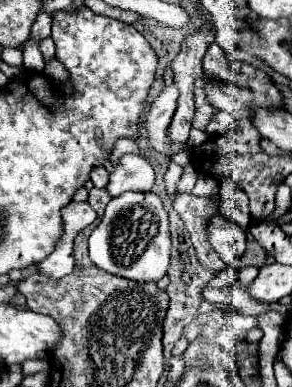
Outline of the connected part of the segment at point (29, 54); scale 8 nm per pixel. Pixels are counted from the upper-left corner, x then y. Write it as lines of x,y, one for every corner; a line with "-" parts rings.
26,40
24,42
24,66
32,68
32,70
38,70
38,72
44,70
44,56
38,50
34,40

